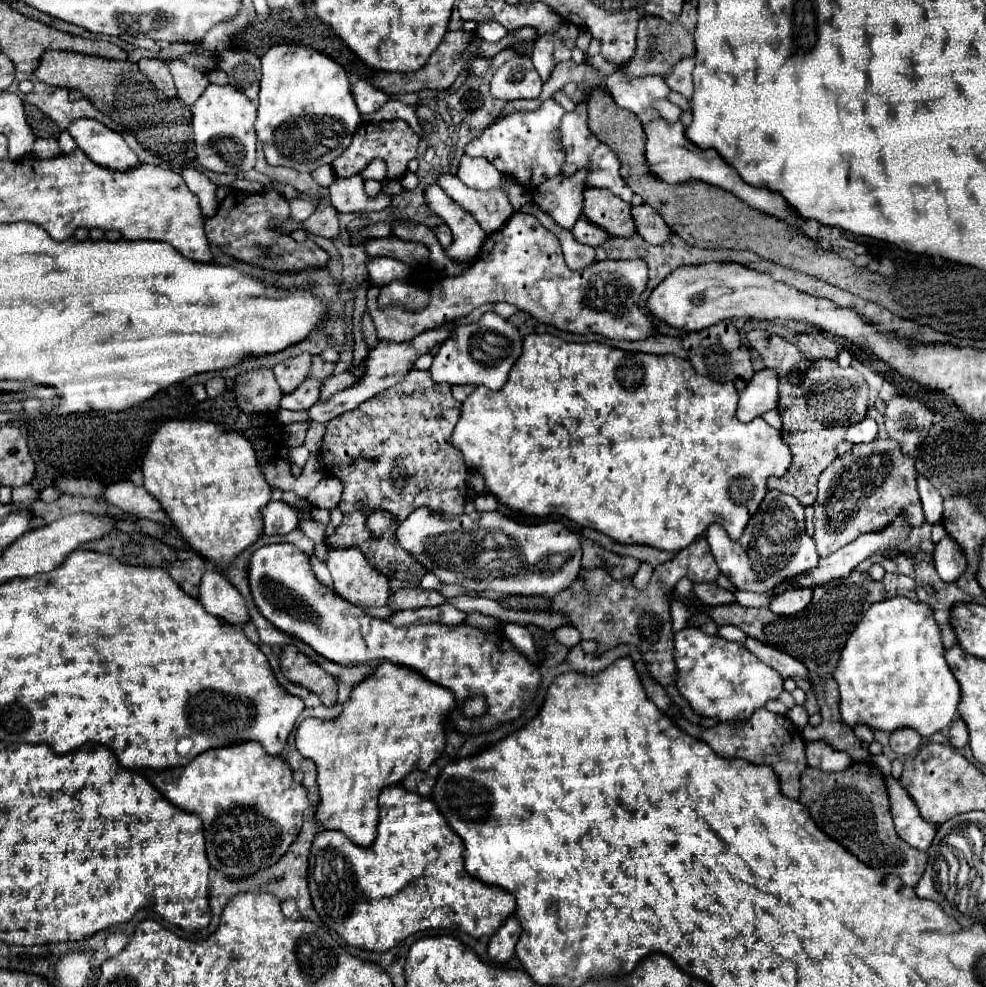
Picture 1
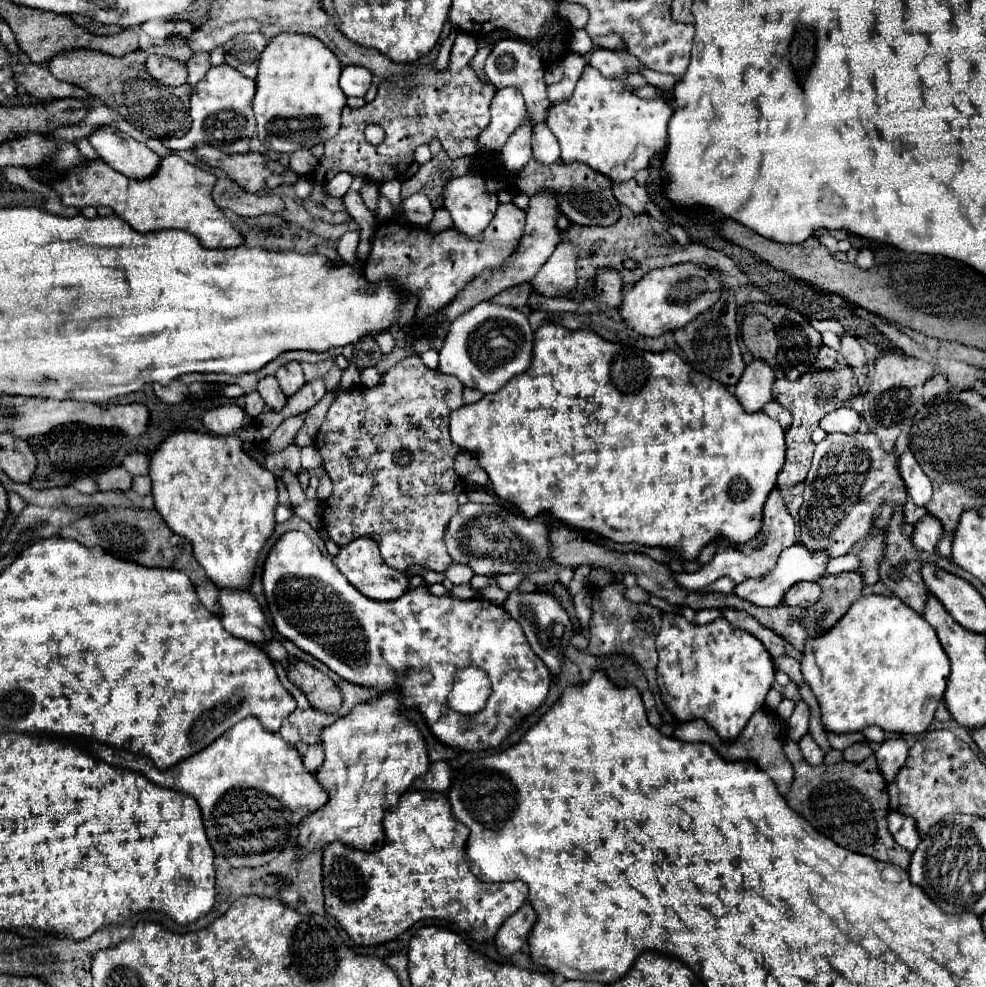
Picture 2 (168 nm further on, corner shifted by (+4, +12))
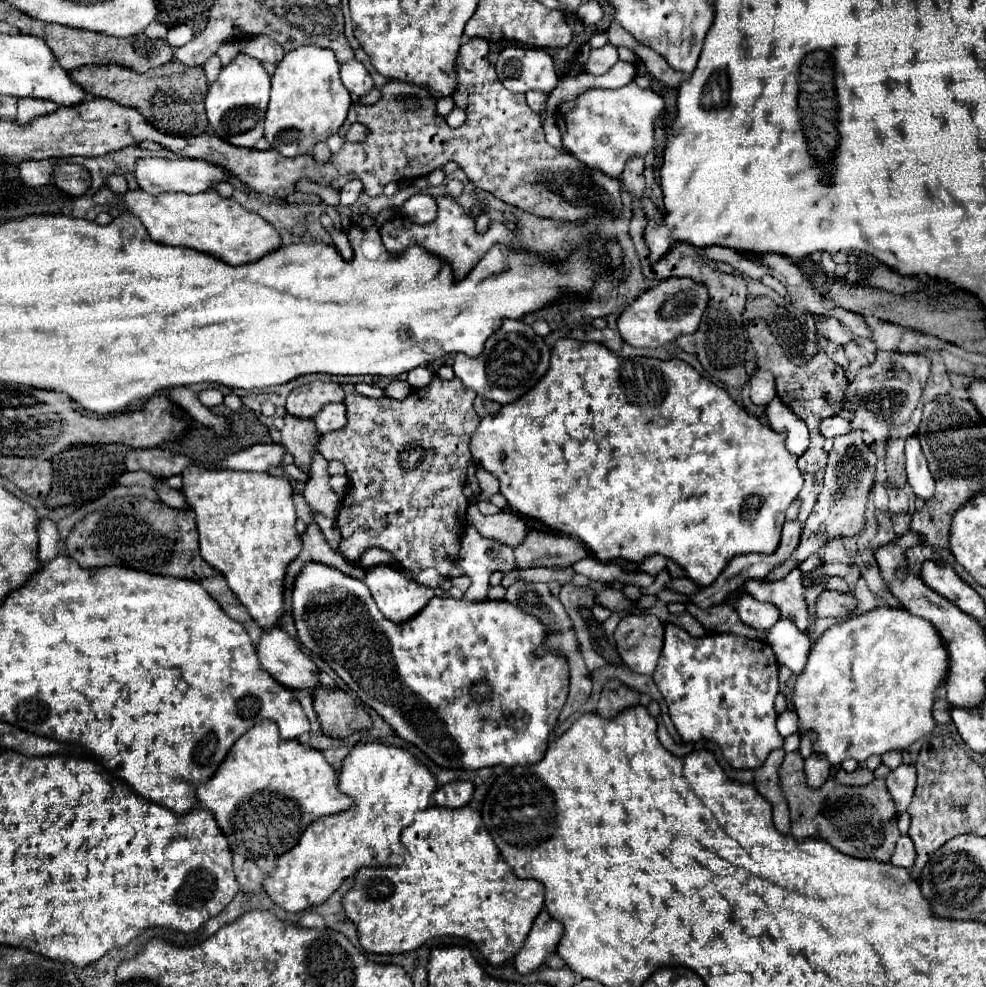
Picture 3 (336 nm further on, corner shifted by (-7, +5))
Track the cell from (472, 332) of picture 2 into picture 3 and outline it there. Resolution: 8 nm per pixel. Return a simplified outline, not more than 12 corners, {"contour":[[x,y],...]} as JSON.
{"contour":[[505,320],[483,356],[455,356],[477,396],[511,404],[549,368],[529,324]]}

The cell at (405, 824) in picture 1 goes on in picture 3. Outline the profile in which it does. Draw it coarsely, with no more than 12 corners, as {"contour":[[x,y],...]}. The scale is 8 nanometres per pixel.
{"contour":[[427,808],[397,868],[343,900],[375,954],[435,936],[493,966],[521,950],[545,890],[499,856],[481,812]]}

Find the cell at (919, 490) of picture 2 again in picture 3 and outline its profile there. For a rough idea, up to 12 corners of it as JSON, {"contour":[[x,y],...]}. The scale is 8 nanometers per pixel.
{"contour":[[915,436],[905,444],[905,468],[913,494],[925,500],[935,480]]}

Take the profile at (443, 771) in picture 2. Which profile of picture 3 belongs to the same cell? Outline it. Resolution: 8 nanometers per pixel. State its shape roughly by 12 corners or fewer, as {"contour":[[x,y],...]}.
{"contour":[[457,780],[433,794],[437,806],[461,808],[471,802],[475,786]]}

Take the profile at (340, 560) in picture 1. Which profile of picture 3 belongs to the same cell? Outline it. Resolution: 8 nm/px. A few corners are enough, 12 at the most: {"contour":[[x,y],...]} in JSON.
{"contour":[[385,564],[367,570],[383,616],[403,624],[435,596]]}

